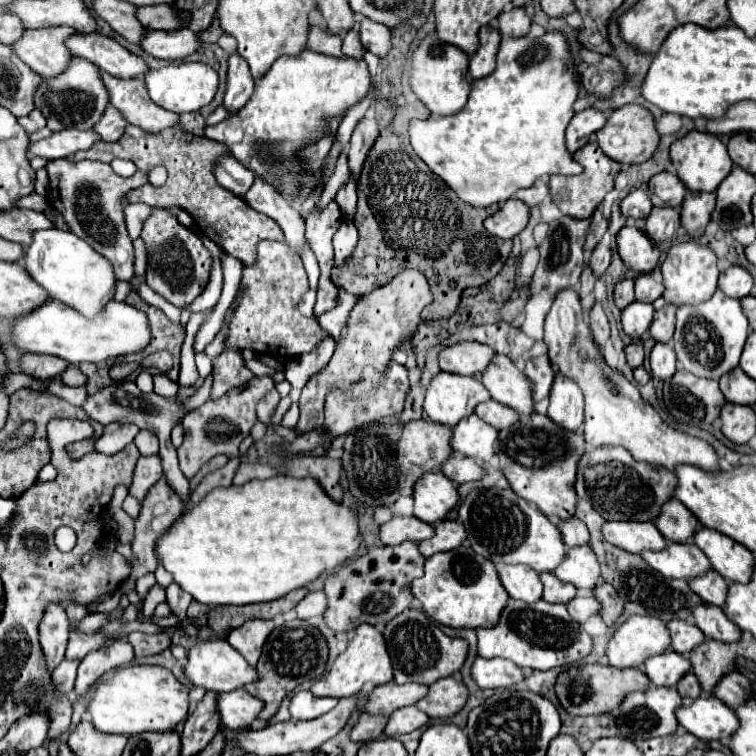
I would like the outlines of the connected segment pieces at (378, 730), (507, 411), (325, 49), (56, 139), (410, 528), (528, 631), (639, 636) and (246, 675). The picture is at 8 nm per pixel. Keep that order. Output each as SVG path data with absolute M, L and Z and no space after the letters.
M362 714L358 724L352 728L352 740L354 742L368 742L376 740L384 734L388 718L386 716L374 716L374 714Z
M488 400L480 406L476 406L476 414L488 422L490 426L496 426L498 430L504 430L504 428L510 428L512 424L516 424L520 420L520 414L500 402L494 402L494 400Z
M312 26L310 36L308 36L308 48L310 50L322 52L322 54L330 54L330 56L344 56L340 46L342 46L342 38L340 36L330 34L330 32L322 32L320 28Z
M64 130L34 142L28 150L28 156L44 156L48 160L68 158L80 150L90 150L98 140L100 136L94 130Z
M394 516L386 524L382 524L380 540L382 544L402 544L406 540L420 542L434 536L434 528L422 520L416 520L414 516Z
M510 600L502 612L500 622L486 630L478 628L478 654L484 658L506 658L512 660L520 668L534 670L550 670L556 666L568 666L582 658L586 658L592 650L590 634L578 622L570 618L566 604L548 604L538 600L528 606L520 600Z
M632 616L628 618L612 636L606 654L608 654L608 662L614 668L638 668L642 666L650 656L658 656L662 652L666 652L670 648L672 640L670 640L670 632L668 626L654 616Z
M212 638L212 640L200 640L188 650L188 666L186 666L186 676L194 686L202 686L206 690L214 690L218 694L222 692L232 692L238 688L244 688L246 684L258 682L258 672L254 666L246 664L244 656L234 650L226 640Z

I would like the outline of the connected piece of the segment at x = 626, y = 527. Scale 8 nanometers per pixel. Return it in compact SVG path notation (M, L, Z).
M606 522L602 526L604 538L632 554L642 554L644 550L664 550L666 538L652 522Z

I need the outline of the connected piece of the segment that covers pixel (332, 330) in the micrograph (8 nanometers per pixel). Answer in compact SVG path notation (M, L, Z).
M338 286L338 304L332 308L332 310L328 310L328 312L324 312L324 314L320 314L318 316L318 322L320 322L320 326L322 326L322 330L328 330L328 334L332 334L336 340L340 338L340 334L344 332L344 326L346 326L346 320L348 320L348 312L352 310L352 306L356 304L356 298L354 298L354 294L350 294L350 292L346 292L342 286Z

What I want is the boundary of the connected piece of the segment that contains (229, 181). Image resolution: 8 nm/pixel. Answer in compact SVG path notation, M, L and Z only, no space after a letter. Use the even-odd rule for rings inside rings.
M232 156L220 158L214 174L216 174L218 182L224 184L228 190L232 190L236 196L244 196L250 190L250 186L254 184L252 170L240 166L240 162L236 162L236 158L232 158Z

